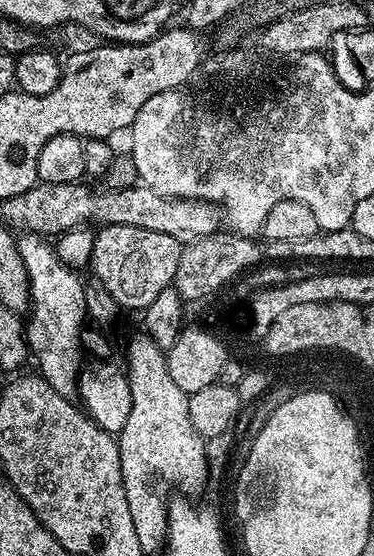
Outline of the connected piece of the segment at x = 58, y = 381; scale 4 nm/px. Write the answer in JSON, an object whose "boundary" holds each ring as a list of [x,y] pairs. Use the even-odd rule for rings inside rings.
{"boundary":[[[23,233],[18,236],[17,244],[19,246],[21,257],[23,258],[23,264],[25,265],[27,284],[31,286],[31,306],[29,308],[29,316],[31,315],[31,320],[28,318],[25,323],[25,334],[27,337],[28,348],[30,348],[30,350],[33,352],[33,359],[36,359],[36,361],[39,362],[39,368],[37,368],[37,371],[41,378],[44,379],[50,387],[57,389],[57,393],[61,393],[61,397],[71,399],[77,391],[77,380],[81,370],[81,358],[79,359],[79,355],[81,356],[81,336],[85,330],[85,324],[88,322],[87,306],[85,305],[85,283],[82,283],[82,281],[79,280],[77,276],[75,276],[78,274],[76,274],[72,268],[67,267],[59,260],[56,248],[52,246],[52,244],[48,242],[44,236],[34,233]]]}

